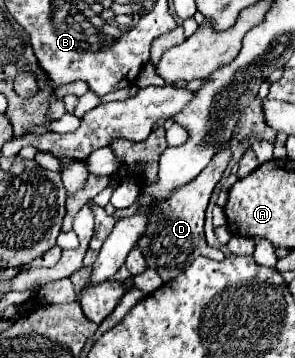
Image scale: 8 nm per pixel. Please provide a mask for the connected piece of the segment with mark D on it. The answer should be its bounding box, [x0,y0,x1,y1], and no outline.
[138,148,230,282]

